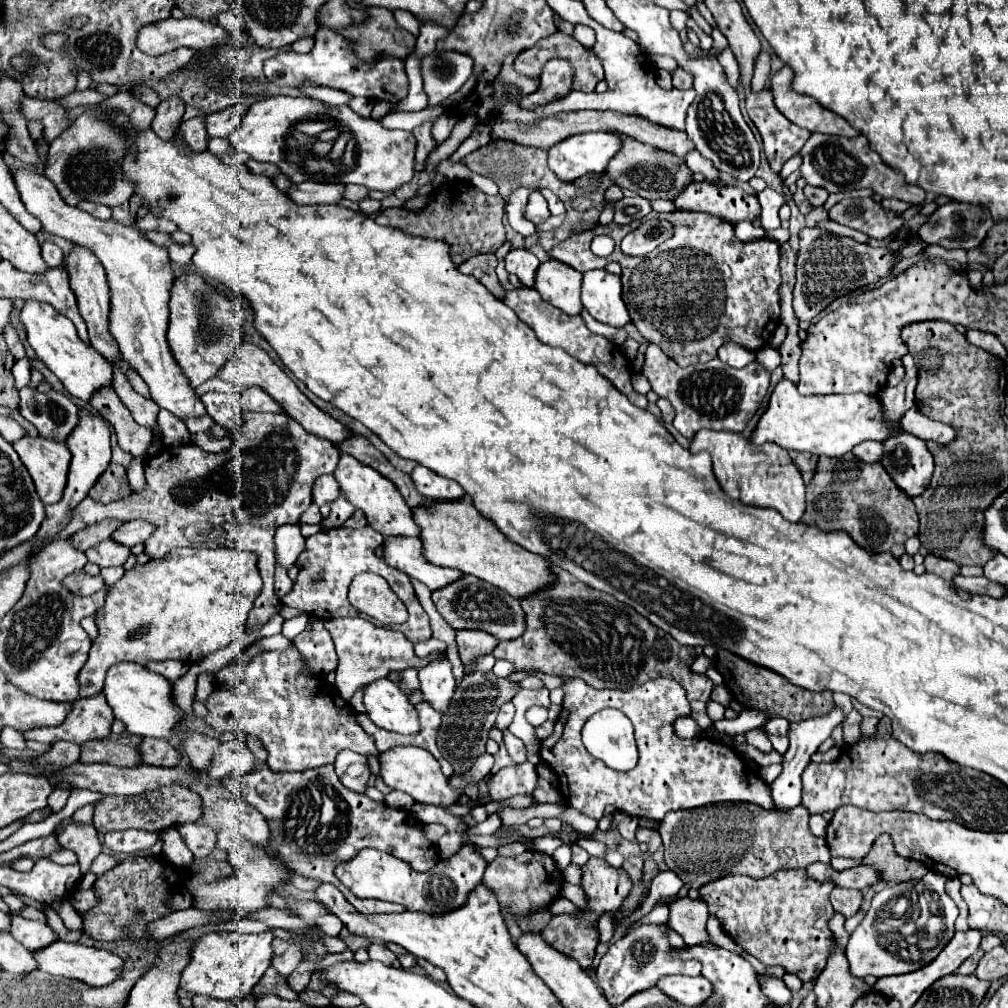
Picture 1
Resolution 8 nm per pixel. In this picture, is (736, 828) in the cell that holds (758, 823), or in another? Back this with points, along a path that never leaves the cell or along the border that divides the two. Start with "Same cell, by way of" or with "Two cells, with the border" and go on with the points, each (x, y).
Same cell, by way of (747, 826)

